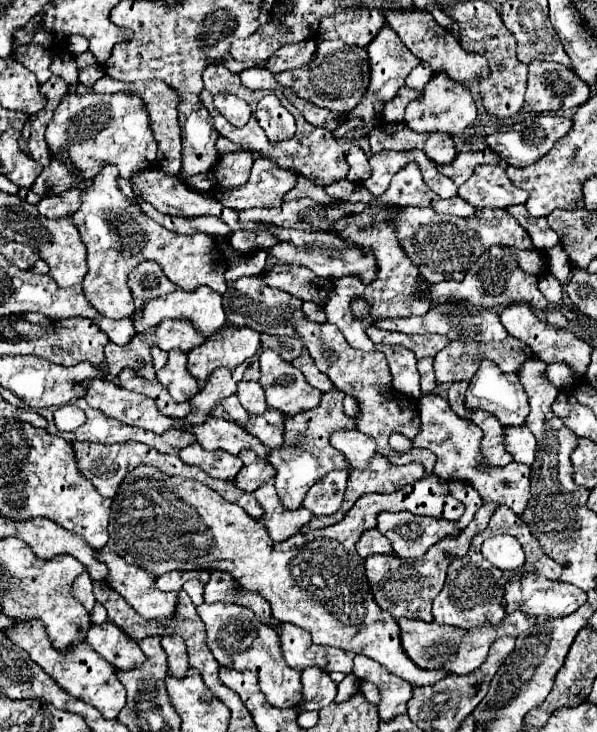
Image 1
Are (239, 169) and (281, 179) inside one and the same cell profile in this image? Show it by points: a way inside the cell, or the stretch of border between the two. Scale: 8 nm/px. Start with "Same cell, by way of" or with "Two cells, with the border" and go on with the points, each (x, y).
Two cells, with the border (216, 185), (219, 185), (224, 189), (240, 188), (241, 186), (244, 186), (247, 183), (247, 180), (249, 179), (254, 164), (255, 156)

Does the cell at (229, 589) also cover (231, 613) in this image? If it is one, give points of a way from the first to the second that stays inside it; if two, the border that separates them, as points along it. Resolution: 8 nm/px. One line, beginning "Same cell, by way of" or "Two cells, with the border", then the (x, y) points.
Two cells, with the border (205, 602), (207, 604), (226, 602), (250, 608), (263, 624), (270, 625)

